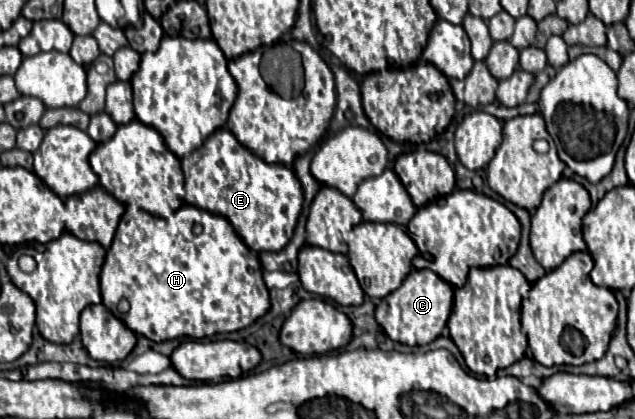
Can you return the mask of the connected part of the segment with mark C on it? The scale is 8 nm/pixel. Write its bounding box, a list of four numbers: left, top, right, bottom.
[375,270,454,346]

